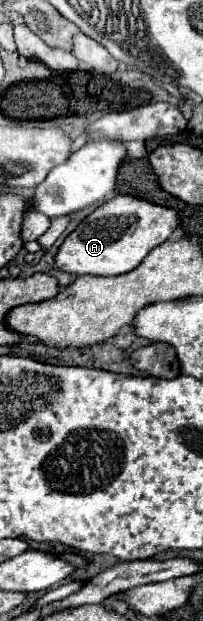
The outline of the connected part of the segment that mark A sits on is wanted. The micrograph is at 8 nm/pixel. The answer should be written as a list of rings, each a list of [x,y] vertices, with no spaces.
[[[118,195],[96,207],[60,245],[56,267],[72,275],[122,275],[142,263],[142,259],[178,227],[174,209],[154,205],[132,195]]]

